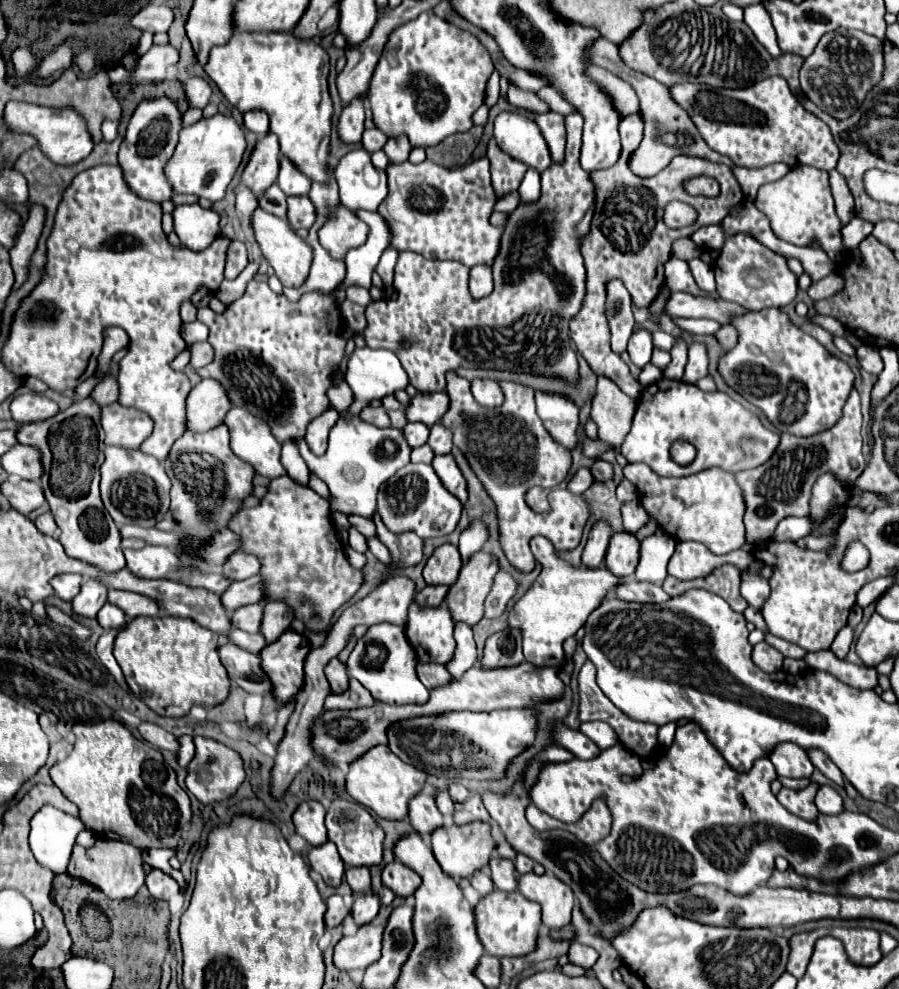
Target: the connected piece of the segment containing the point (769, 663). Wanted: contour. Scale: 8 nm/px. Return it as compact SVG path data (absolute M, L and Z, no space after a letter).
M759 642L753 648L753 662L765 672L777 672L783 668L783 654L769 646L767 642Z

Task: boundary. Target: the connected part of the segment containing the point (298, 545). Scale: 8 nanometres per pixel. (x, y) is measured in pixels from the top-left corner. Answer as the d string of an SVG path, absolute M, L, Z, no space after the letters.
M279 476L271 480L269 490L261 498L259 506L239 510L227 524L227 528L241 538L241 552L253 554L261 562L259 576L265 584L265 600L261 600L261 604L267 604L271 600L285 602L287 608L293 612L293 616L297 620L303 620L305 628L311 632L329 632L333 612L339 606L343 606L359 590L363 582L361 570L353 568L345 558L333 522L327 516L327 504L329 502L323 500L319 494L315 494L309 486L301 486L289 476Z

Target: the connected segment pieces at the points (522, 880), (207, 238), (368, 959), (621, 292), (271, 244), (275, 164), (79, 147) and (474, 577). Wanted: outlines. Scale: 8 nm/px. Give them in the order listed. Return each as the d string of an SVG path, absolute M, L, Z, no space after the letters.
M535 872L519 876L519 892L533 902L541 904L543 926L547 930L559 930L571 922L575 906L573 890L553 874L537 876Z
M191 204L191 206L177 206L173 210L173 230L179 236L181 244L193 252L201 252L205 250L219 234L219 216L213 210L203 210L199 204Z
M363 924L355 932L355 936L343 936L335 944L333 962L337 968L351 972L351 970L365 970L369 964L379 960L381 956L381 938L383 938L383 924Z
M611 280L607 284L605 316L611 330L611 348L615 354L621 354L627 348L633 332L633 312L629 304L629 292L619 280Z
M255 210L251 216L251 228L253 228L255 242L259 244L263 258L271 264L281 284L289 288L297 288L299 284L303 284L303 280L307 278L307 268L311 266L311 246L291 230L289 222L285 218L267 214L265 210Z
M269 132L263 140L259 140L249 156L249 162L243 168L241 182L249 186L259 198L273 182L279 172L279 144L277 136Z
M9 101L4 109L3 122L5 122L5 128L11 132L31 134L39 142L39 148L43 148L43 154L49 156L49 160L53 160L55 164L73 166L83 158L87 158L93 150L93 142L87 132L85 120L71 108L53 110L45 106L31 106L23 102Z
M477 552L469 562L463 564L457 582L445 596L453 622L475 626L483 618L483 600L489 594L497 570L497 560L487 552Z

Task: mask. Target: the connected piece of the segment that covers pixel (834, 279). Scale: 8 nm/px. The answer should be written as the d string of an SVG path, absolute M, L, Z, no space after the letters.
M831 272L823 280L819 280L819 284L811 284L807 294L811 296L811 300L823 300L839 294L843 290L843 286L845 286L845 280L837 272Z

